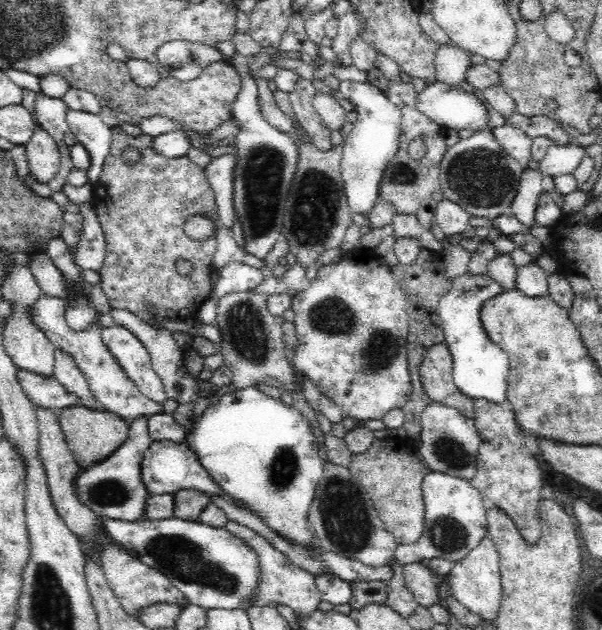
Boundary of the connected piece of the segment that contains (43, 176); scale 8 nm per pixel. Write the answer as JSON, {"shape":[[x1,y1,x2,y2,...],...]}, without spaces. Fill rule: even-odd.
{"shape":[[36,127,32,137,24,146,29,165,29,177,47,184,60,169,58,144,44,128]]}

